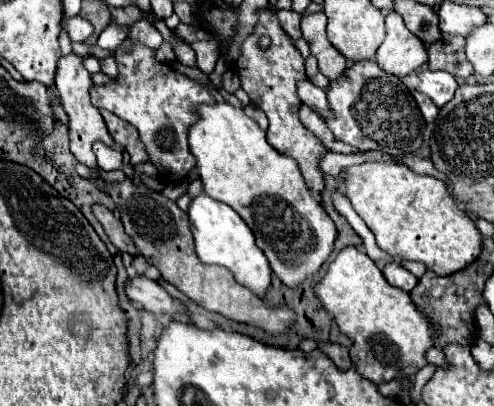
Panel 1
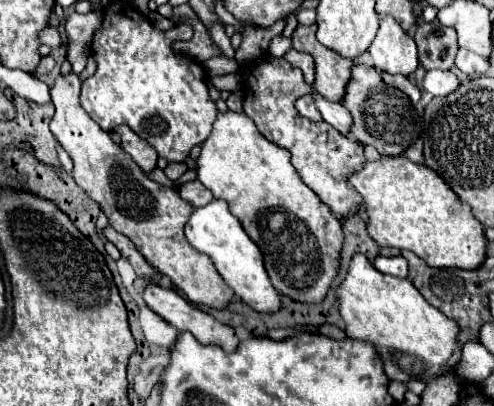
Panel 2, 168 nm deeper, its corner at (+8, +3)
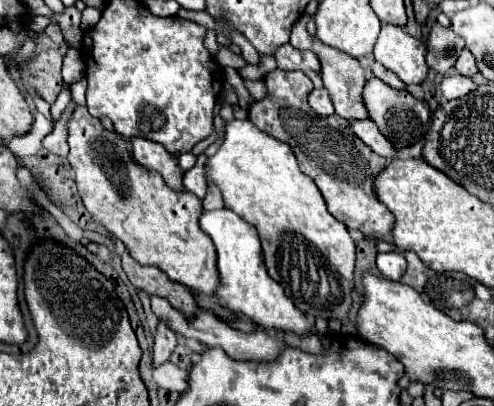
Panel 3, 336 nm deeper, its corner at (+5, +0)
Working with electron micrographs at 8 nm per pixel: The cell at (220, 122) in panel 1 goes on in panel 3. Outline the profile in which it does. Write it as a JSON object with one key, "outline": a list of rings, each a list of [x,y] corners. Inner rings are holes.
{"outline":[[[233,119],[227,125],[223,145],[207,161],[207,177],[221,189],[225,207],[235,211],[241,219],[245,219],[257,229],[267,273],[283,287],[285,295],[303,313],[309,313],[313,317],[343,321],[345,331],[355,337],[357,335],[355,325],[349,321],[349,309],[353,305],[351,291],[353,291],[353,269],[355,269],[355,243],[347,227],[327,211],[325,201],[319,189],[315,187],[313,179],[301,173],[297,159],[291,153],[291,147],[263,133],[249,119]]]}

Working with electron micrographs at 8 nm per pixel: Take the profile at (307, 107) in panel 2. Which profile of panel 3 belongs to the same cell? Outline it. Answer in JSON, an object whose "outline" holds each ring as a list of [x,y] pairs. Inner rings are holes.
{"outline":[[[313,89],[313,93],[309,95],[309,105],[319,113],[319,115],[333,115],[333,103],[331,97],[327,93],[327,89]]]}

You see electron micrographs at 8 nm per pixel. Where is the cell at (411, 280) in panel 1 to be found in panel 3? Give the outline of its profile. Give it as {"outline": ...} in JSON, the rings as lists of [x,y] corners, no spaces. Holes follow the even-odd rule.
{"outline":[[[393,251],[391,253],[379,253],[377,255],[377,269],[383,273],[383,277],[399,281],[407,269],[407,261],[401,253],[393,253]]]}

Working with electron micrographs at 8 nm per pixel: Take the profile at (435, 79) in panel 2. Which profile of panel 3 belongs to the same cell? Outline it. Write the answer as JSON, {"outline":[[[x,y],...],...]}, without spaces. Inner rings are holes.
{"outline":[[[455,75],[455,77],[445,77],[441,81],[441,93],[445,99],[457,99],[457,97],[465,97],[467,93],[475,91],[477,85],[473,83],[473,79],[463,77],[463,75]]]}

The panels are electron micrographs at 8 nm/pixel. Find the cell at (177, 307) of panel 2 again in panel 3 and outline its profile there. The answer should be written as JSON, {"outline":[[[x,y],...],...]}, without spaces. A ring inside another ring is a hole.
{"outline":[[[157,295],[151,297],[151,309],[153,309],[153,313],[155,313],[161,321],[167,321],[177,335],[197,339],[197,341],[201,341],[201,343],[207,345],[207,347],[221,347],[221,349],[225,349],[225,353],[229,353],[229,357],[239,359],[239,361],[259,361],[259,363],[275,361],[275,359],[279,357],[279,353],[287,347],[287,343],[285,343],[283,339],[275,339],[275,337],[267,335],[263,329],[255,329],[255,331],[251,331],[251,333],[243,333],[243,331],[239,331],[239,329],[233,329],[231,325],[227,325],[225,321],[221,321],[221,319],[219,319],[217,315],[213,315],[211,311],[203,311],[203,309],[201,309],[199,315],[195,317],[195,321],[187,321],[177,309],[173,309],[173,307],[169,305],[167,299],[157,297]]]}

